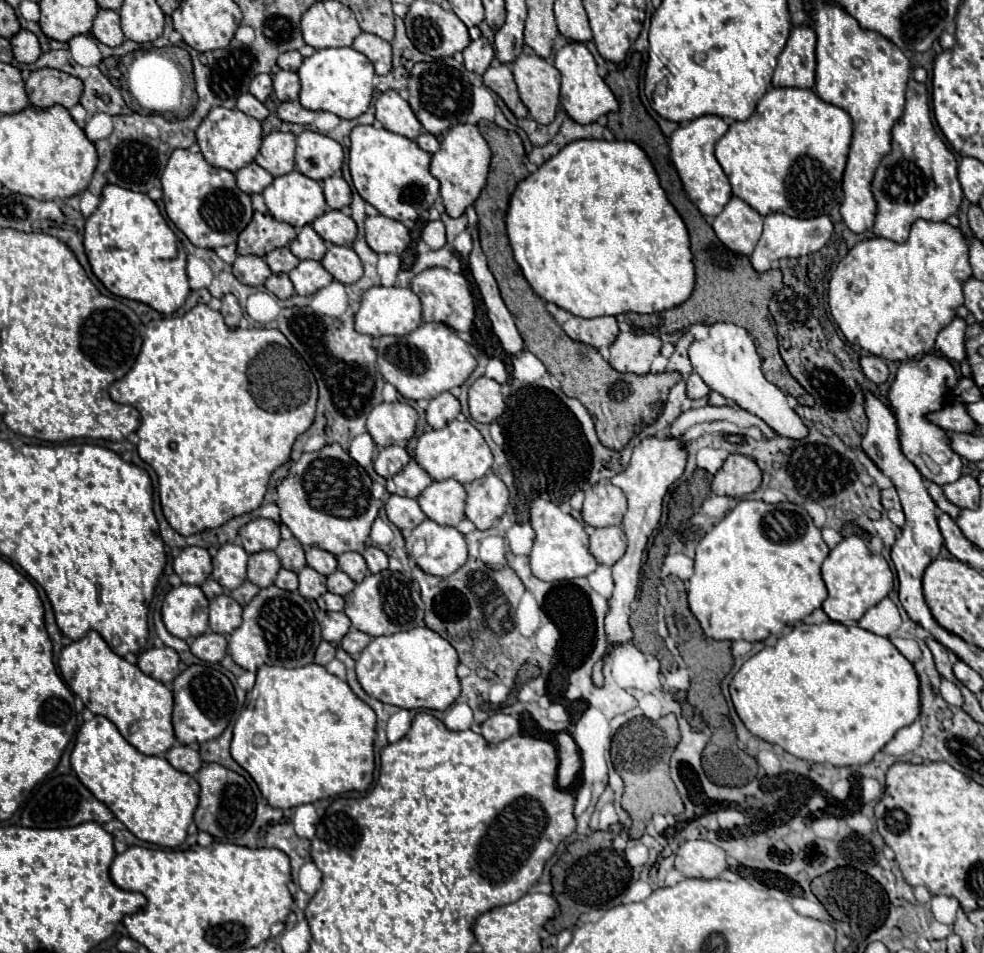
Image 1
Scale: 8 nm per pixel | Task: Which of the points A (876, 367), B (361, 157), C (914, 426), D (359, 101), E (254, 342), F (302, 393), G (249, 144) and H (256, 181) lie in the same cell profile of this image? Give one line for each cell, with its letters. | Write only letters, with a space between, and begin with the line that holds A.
A
B
C
D
E F
G
H

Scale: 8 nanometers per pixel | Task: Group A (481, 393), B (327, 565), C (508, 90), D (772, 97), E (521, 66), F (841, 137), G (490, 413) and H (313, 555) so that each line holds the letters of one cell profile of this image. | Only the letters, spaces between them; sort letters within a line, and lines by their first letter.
A G
B H
C
D F
E

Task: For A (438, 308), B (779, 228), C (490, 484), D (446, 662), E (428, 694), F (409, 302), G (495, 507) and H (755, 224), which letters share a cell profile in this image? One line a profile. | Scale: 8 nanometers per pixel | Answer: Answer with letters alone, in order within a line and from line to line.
A
B
C G
D E
F
H

